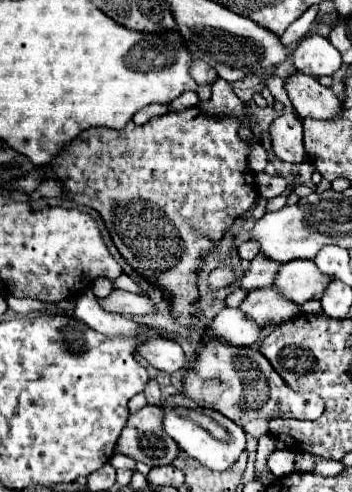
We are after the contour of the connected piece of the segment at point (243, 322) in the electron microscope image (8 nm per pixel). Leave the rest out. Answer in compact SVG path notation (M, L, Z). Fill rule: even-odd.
M224 309L216 319L210 321L206 333L232 345L252 345L260 339L262 327L256 325L240 309Z

